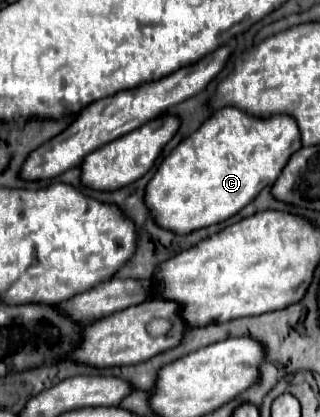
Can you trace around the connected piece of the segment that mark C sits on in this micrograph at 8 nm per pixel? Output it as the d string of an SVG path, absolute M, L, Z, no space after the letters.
M231 105L213 111L213 115L187 139L183 139L157 167L155 177L149 181L145 191L145 203L155 215L161 227L177 233L191 233L213 223L221 223L227 217L241 211L251 203L265 187L271 187L279 177L281 169L289 157L299 151L301 133L295 117L291 115L271 115L271 117L249 117L245 111Z

